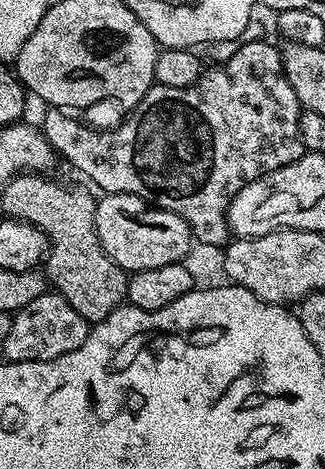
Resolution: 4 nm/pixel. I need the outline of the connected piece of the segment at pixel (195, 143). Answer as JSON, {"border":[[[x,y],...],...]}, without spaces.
{"border":[[[265,39],[256,41],[245,41],[238,44],[235,55],[231,55],[231,59],[227,59],[220,67],[209,67],[202,72],[194,85],[187,87],[163,87],[154,83],[147,91],[147,95],[143,95],[143,99],[133,109],[128,110],[126,119],[122,125],[117,125],[114,129],[109,129],[106,133],[96,133],[93,129],[88,129],[85,125],[80,125],[76,121],[76,116],[66,115],[62,110],[53,107],[48,110],[42,121],[39,121],[40,128],[43,130],[45,138],[49,141],[54,154],[63,156],[69,160],[69,165],[73,169],[78,169],[83,176],[89,181],[94,181],[101,188],[102,194],[106,193],[134,193],[136,197],[141,197],[154,209],[165,209],[168,213],[179,215],[185,222],[189,224],[189,231],[193,234],[198,242],[203,244],[213,244],[215,246],[224,246],[230,240],[229,232],[229,204],[233,201],[233,197],[243,187],[247,187],[247,183],[251,183],[257,177],[263,176],[265,173],[275,171],[279,167],[289,165],[293,161],[299,160],[303,155],[303,146],[301,136],[299,135],[299,119],[303,112],[301,101],[295,95],[295,91],[291,87],[291,83],[287,79],[287,75],[281,66],[281,49],[278,46],[268,45]]]}

